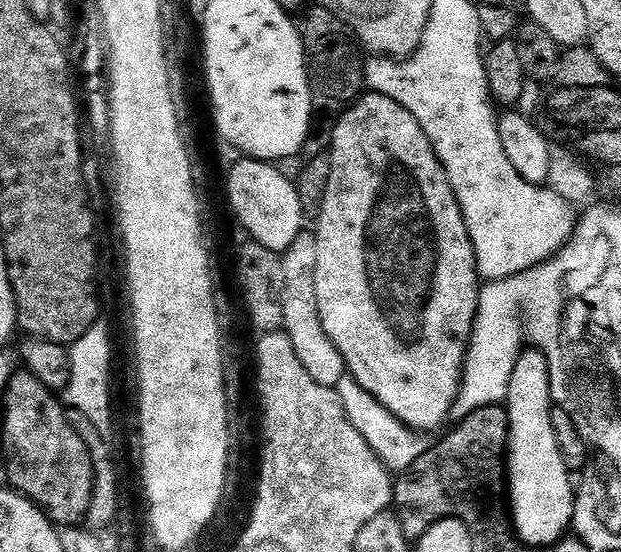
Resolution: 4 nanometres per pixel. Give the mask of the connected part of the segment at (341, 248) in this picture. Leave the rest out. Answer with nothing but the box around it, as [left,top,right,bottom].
[316,92,480,434]

